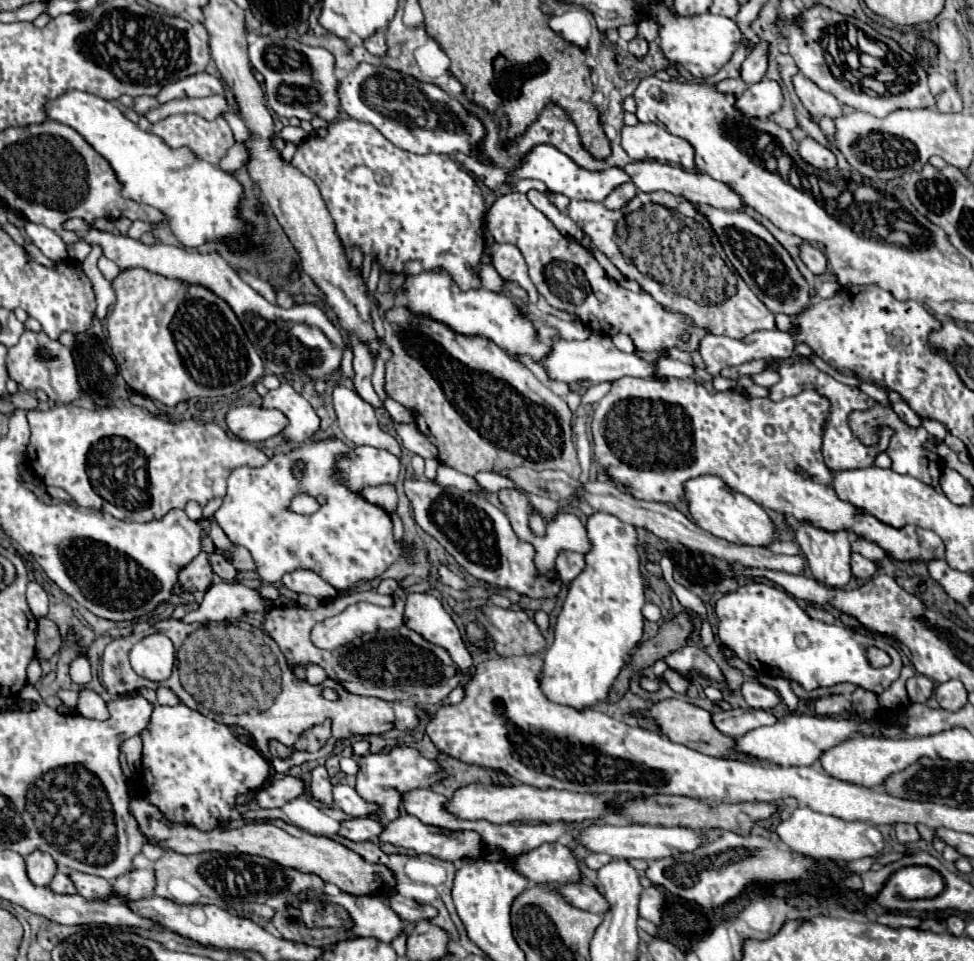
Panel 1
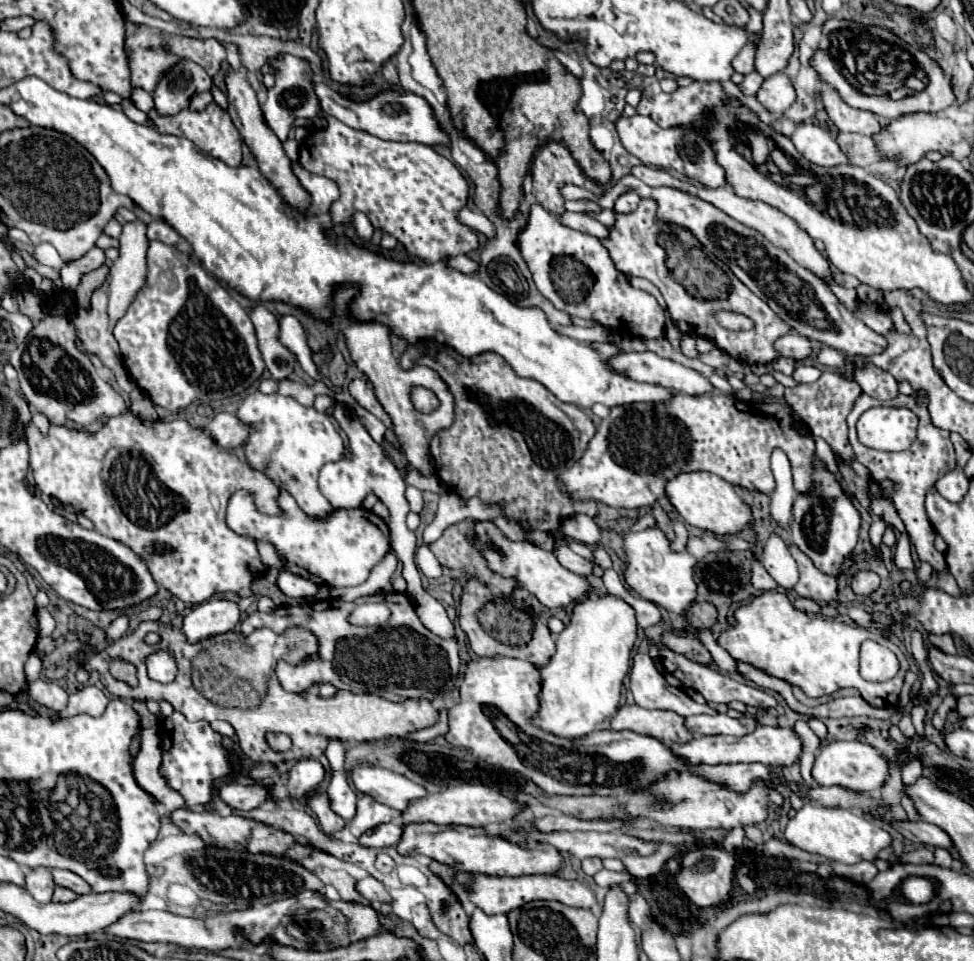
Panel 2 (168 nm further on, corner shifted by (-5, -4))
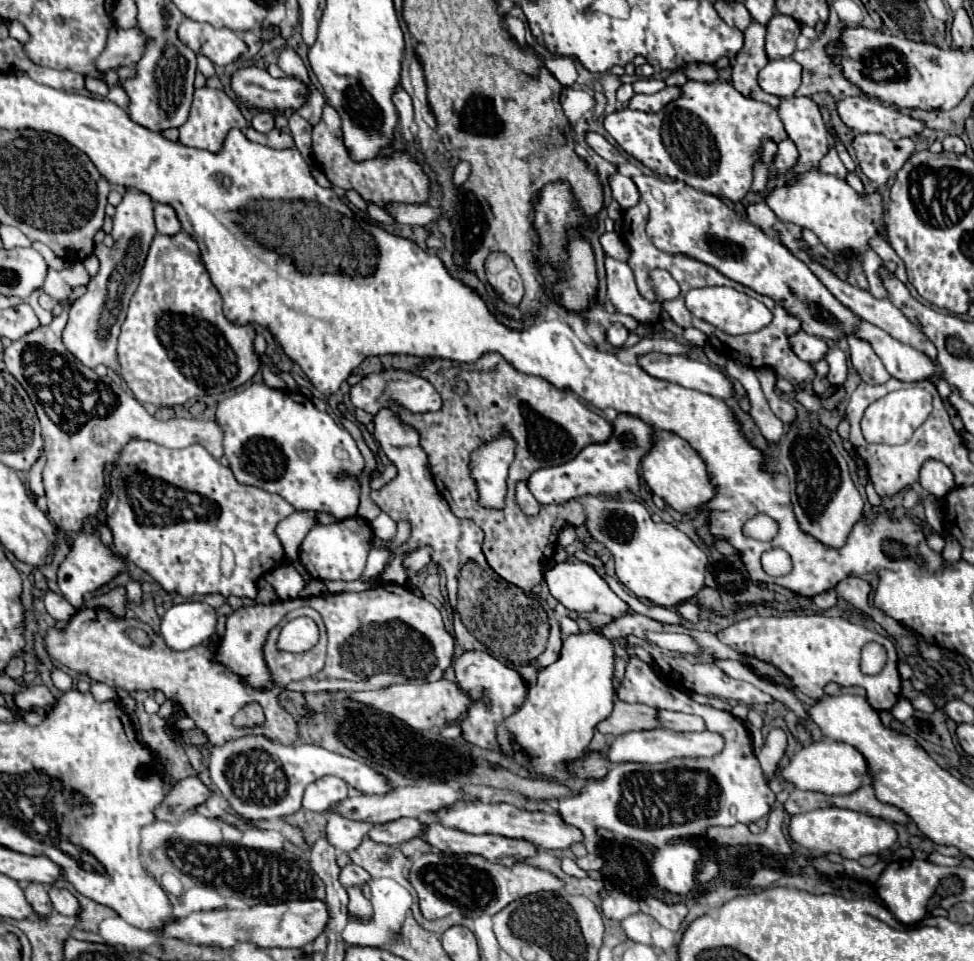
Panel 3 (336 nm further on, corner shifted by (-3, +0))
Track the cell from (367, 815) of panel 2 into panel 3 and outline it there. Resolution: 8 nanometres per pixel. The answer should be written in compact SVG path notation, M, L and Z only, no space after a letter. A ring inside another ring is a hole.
M329 815L325 837L333 847L349 853L359 847L359 843L371 831L371 827L373 825L365 821L349 821L339 815Z

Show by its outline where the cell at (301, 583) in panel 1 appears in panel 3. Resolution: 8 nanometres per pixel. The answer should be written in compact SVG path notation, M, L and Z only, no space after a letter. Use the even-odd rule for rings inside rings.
M281 565L275 567L271 573L265 575L265 581L273 587L279 599L295 599L299 597L299 591L305 587L303 577L295 571L293 565Z

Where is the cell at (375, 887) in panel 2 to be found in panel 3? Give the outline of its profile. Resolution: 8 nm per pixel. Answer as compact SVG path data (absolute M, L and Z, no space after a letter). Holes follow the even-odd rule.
M345 865L341 871L339 871L339 881L341 885L357 885L361 887L363 883L367 883L371 877L365 869L361 869L359 865Z

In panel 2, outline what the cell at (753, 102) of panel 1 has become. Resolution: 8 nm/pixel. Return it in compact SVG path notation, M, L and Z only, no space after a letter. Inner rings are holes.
M775 73L763 81L761 89L757 91L757 99L769 113L783 115L795 101L795 89L785 73Z

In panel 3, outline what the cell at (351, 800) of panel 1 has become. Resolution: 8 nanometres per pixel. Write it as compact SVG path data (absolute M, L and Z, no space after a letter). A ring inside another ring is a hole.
M323 777L307 785L303 795L303 807L315 813L325 813L333 803L347 797L347 783L337 777Z

